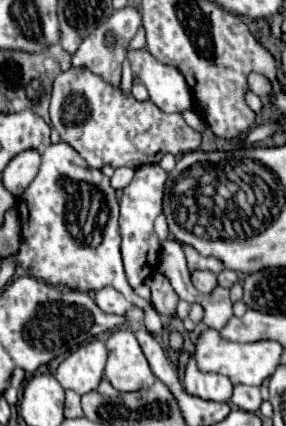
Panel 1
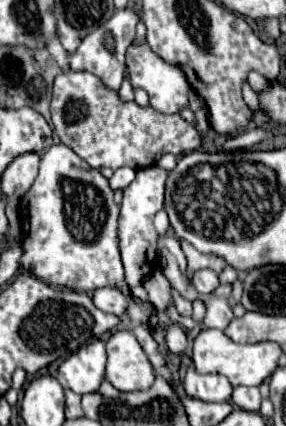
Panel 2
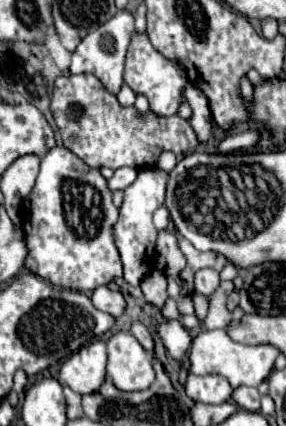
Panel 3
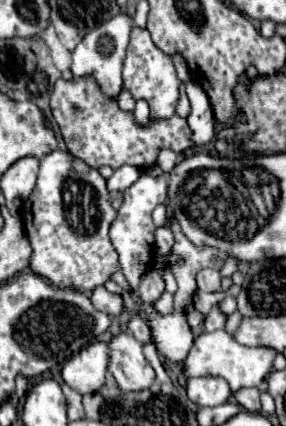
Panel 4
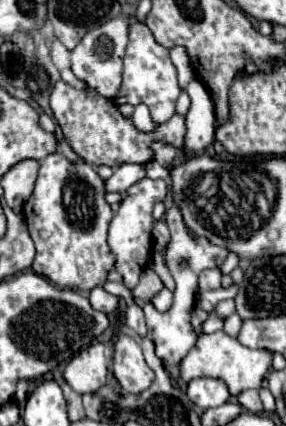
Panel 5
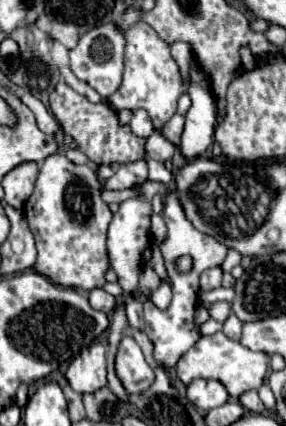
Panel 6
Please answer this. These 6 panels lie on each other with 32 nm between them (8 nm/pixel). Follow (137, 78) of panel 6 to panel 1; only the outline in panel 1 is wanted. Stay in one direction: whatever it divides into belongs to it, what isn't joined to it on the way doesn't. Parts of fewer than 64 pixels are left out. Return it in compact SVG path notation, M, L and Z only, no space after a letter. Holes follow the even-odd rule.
M148 50L128 52L128 60L132 64L134 76L144 82L150 100L160 110L184 112L192 108L192 94L188 92L188 84L184 84L184 76L180 76L176 68L156 64L156 60L148 56Z

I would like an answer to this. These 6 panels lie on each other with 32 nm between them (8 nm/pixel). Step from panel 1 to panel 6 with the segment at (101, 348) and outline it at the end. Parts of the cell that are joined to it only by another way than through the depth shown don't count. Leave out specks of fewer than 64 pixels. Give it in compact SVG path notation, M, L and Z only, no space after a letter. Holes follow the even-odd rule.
M96 342L82 350L68 366L66 380L72 390L86 394L106 386L106 348Z

